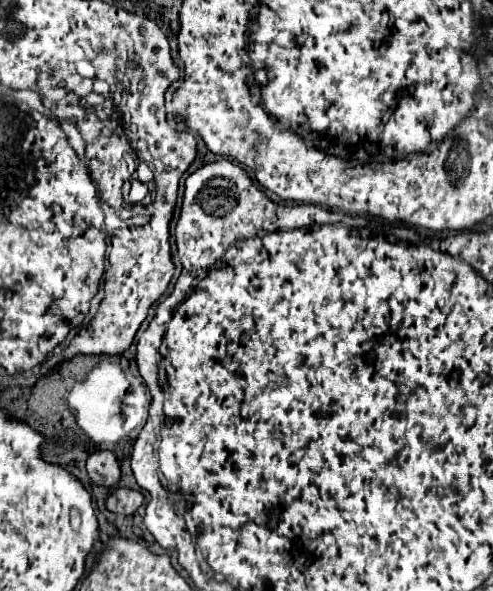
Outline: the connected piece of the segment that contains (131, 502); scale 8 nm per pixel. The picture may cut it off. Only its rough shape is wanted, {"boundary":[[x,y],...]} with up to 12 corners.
{"boundary":[[114,488],[106,510],[134,514],[144,502],[136,490]]}

